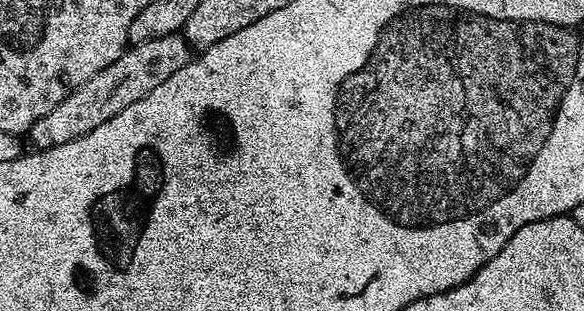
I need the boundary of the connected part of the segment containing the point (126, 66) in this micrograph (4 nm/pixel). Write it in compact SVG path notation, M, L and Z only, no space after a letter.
M176 32L164 38L152 38L148 42L127 47L126 51L120 54L120 58L112 62L112 66L104 66L100 74L92 74L92 78L88 78L88 82L72 90L72 94L68 94L68 98L64 98L60 106L48 110L44 118L37 120L30 127L28 139L38 150L72 142L88 134L88 130L96 130L100 122L108 122L108 118L116 118L120 110L132 106L132 102L144 98L144 94L148 94L151 90L156 90L160 82L172 78L172 74L176 74L176 70L180 70L180 66L184 66L191 59L192 46L185 35Z

